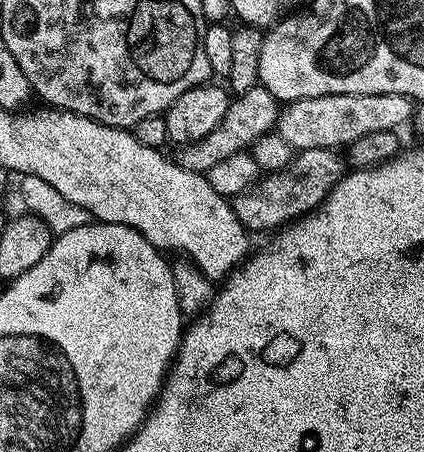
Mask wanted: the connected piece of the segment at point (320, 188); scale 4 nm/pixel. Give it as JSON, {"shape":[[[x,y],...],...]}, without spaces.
{"shape":[[[304,149],[295,154],[285,171],[263,174],[257,185],[232,201],[240,225],[244,225],[250,233],[273,232],[301,216],[319,210],[328,193],[332,193],[334,186],[347,174],[347,160],[338,155],[341,154],[334,149]]]}

